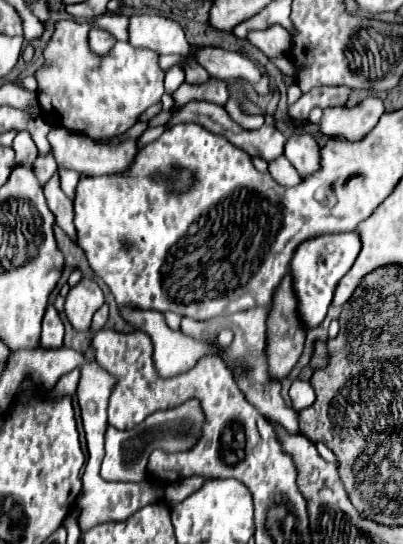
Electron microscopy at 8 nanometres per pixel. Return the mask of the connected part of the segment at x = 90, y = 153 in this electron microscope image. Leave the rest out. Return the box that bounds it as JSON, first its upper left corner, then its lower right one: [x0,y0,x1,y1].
[48,126,138,176]

